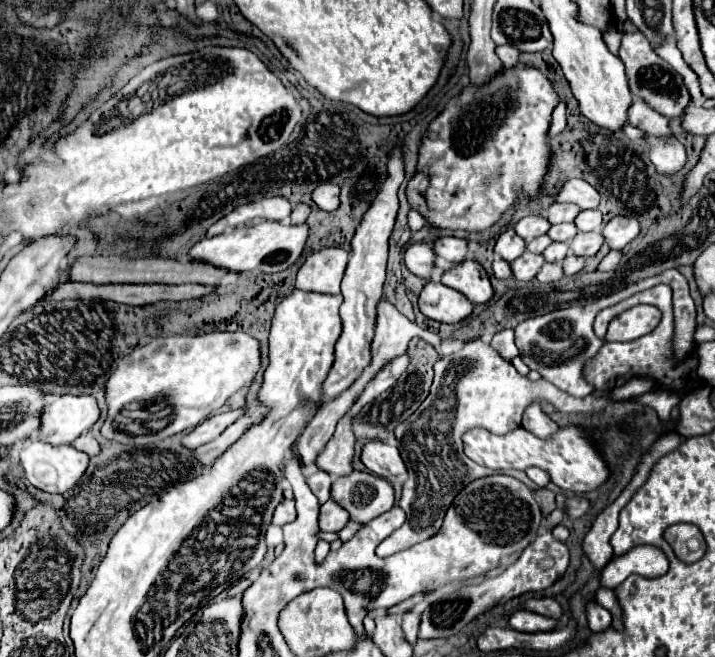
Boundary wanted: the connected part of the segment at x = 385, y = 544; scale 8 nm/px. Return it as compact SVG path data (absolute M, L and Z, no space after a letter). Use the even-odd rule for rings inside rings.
M481 338L465 342L465 346L451 356L439 358L433 370L435 378L429 396L415 410L415 414L411 414L411 418L395 428L399 450L409 470L409 478L403 484L403 494L399 500L399 506L407 514L407 522L379 544L379 556L407 550L413 544L419 544L437 534L447 508L461 492L461 488L477 478L495 474L491 468L477 466L471 458L465 456L461 438L467 430L479 426L493 430L495 434L505 434L507 430L515 430L521 426L521 416L529 404L543 400L551 402L559 412L595 416L609 404L639 398L655 386L649 378L633 378L627 384L609 390L607 396L591 394L587 398L573 398L547 380L531 382Z

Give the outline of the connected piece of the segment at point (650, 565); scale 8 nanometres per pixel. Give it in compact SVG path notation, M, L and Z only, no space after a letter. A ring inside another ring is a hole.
M641 545L629 550L625 556L613 558L611 566L603 568L599 577L600 585L615 590L630 574L641 574L645 578L663 576L669 570L665 554L652 545ZM611 574L611 576L605 576Z

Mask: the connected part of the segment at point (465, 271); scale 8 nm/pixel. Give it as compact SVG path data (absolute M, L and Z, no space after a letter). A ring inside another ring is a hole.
M465 260L457 268L443 274L441 282L463 296L473 304L487 304L493 298L493 288L485 268L475 260Z

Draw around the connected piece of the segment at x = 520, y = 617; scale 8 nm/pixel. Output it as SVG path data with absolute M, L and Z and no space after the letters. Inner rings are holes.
M529 612L529 614L513 614L509 624L513 630L519 630L519 632L547 632L547 630L555 630L559 622L553 618Z

